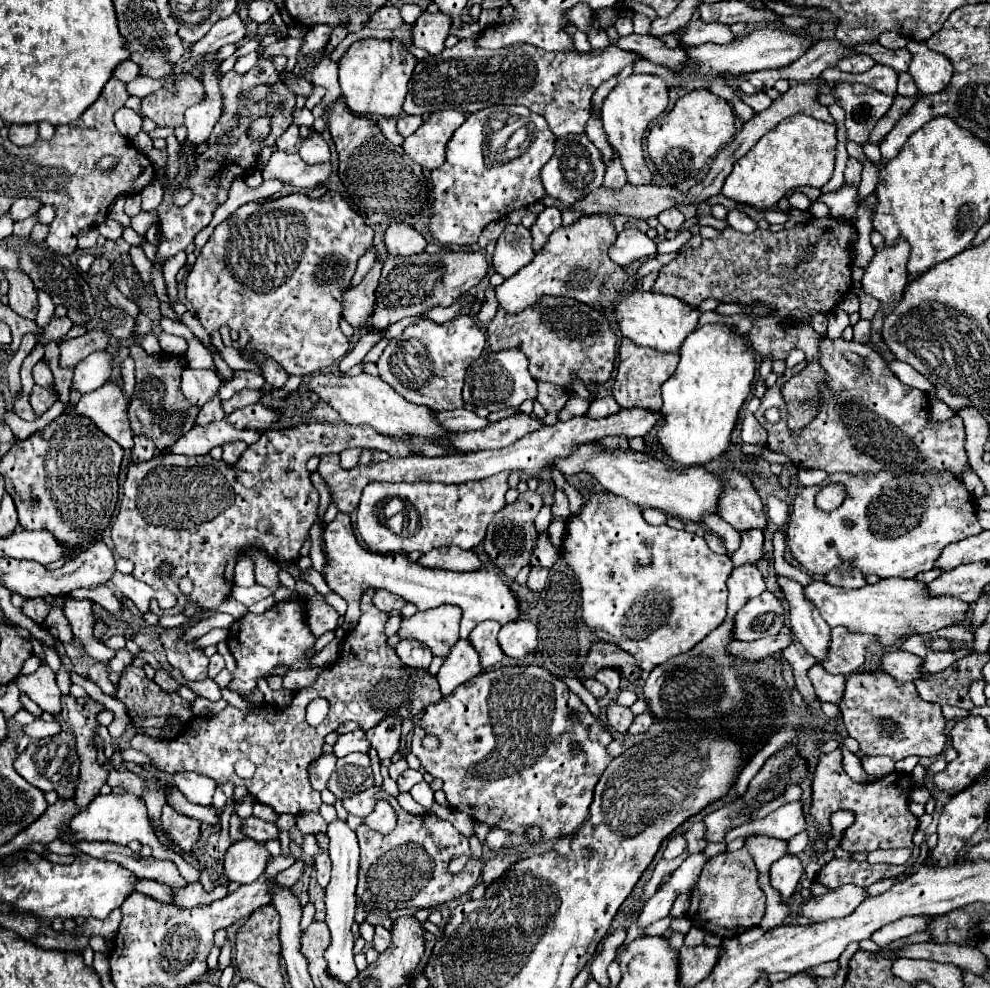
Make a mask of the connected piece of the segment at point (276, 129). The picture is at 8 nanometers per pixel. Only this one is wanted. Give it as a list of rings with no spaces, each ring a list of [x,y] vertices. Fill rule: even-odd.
[[[261,57],[257,61],[257,65],[253,69],[249,69],[247,73],[235,73],[235,71],[227,71],[221,77],[221,92],[223,95],[223,115],[217,123],[217,127],[213,129],[211,137],[207,139],[207,151],[205,153],[197,153],[193,165],[191,165],[191,173],[185,175],[185,167],[187,167],[187,159],[185,153],[179,151],[179,175],[177,177],[185,177],[185,185],[191,187],[193,191],[193,199],[185,205],[185,207],[175,207],[173,205],[173,189],[179,187],[179,181],[167,181],[167,177],[161,179],[161,185],[165,189],[163,193],[163,201],[157,207],[157,215],[159,215],[159,229],[161,229],[161,239],[159,239],[159,247],[157,247],[157,259],[163,261],[167,257],[177,255],[179,251],[187,249],[187,245],[193,241],[193,237],[205,229],[209,225],[209,221],[213,219],[213,211],[227,201],[227,193],[229,187],[235,179],[245,179],[249,173],[255,171],[255,163],[257,157],[261,155],[261,149],[267,145],[275,145],[277,137],[283,135],[283,131],[291,125],[293,119],[293,109],[295,109],[295,93],[289,91],[279,75],[275,73],[271,61],[267,57]],[[257,85],[271,85],[273,87],[273,95],[269,95],[267,99],[261,101],[249,101],[247,97],[243,97],[245,91],[249,91],[251,87]],[[279,101],[285,101],[283,111],[275,111],[275,105]],[[263,115],[273,115],[273,131],[269,133],[269,137],[263,143],[253,143],[247,137],[247,129],[251,125],[253,119],[263,117]]]

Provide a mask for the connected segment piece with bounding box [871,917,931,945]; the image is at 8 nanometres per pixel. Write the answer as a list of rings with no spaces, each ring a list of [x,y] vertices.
[[[903,917],[891,925],[885,925],[883,929],[875,931],[873,933],[873,941],[877,945],[887,945],[891,941],[897,941],[897,939],[905,939],[913,933],[919,933],[919,931],[925,931],[927,925],[931,923],[931,917]]]

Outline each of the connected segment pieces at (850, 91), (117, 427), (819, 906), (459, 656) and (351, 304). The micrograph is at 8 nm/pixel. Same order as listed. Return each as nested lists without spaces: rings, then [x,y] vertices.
[[[835,83],[831,93],[845,111],[847,139],[859,145],[869,141],[875,123],[889,111],[895,99],[893,95],[885,95],[861,83]]]
[[[109,381],[99,389],[83,395],[75,405],[75,411],[79,415],[91,417],[91,421],[95,421],[95,425],[123,449],[133,449],[133,431],[127,419],[127,405],[129,401],[123,393],[123,387]]]
[[[843,885],[835,891],[827,891],[821,897],[807,899],[803,903],[801,915],[809,919],[809,923],[823,923],[829,919],[843,919],[855,911],[859,903],[865,901],[865,889],[857,885]]]
[[[459,639],[447,659],[443,661],[439,673],[437,673],[437,681],[441,685],[441,693],[447,697],[455,691],[455,687],[467,683],[469,679],[477,677],[481,673],[481,665],[479,665],[479,655],[475,653],[473,645],[469,643],[469,639]]]
[[[379,255],[371,271],[363,277],[363,281],[353,289],[343,291],[343,317],[355,329],[361,325],[367,325],[367,317],[371,315],[371,309],[375,305],[375,289],[377,289],[383,263],[385,263],[385,257]]]

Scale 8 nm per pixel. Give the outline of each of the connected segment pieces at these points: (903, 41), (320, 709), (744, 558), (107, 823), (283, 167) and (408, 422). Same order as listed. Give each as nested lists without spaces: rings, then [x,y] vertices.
[[[883,33],[883,35],[879,35],[877,41],[879,41],[879,45],[883,45],[887,49],[901,49],[907,45],[907,37],[897,35],[897,33]]]
[[[315,699],[307,705],[307,721],[311,725],[321,723],[327,717],[327,713],[329,713],[329,705],[327,705],[325,699]]]
[[[749,529],[741,533],[741,547],[731,555],[733,563],[745,565],[745,563],[757,563],[763,557],[763,531],[761,529]]]
[[[109,793],[109,795],[97,795],[91,805],[87,807],[87,811],[77,813],[71,819],[71,835],[67,835],[63,841],[67,843],[67,839],[73,841],[113,841],[117,845],[127,845],[129,841],[139,841],[141,845],[149,845],[152,848],[152,856],[156,859],[171,859],[181,876],[189,883],[200,881],[200,870],[192,867],[184,859],[173,851],[168,850],[156,837],[149,817],[147,817],[147,809],[145,809],[145,801],[133,793]]]
[[[275,151],[265,165],[263,179],[281,179],[285,185],[293,185],[299,189],[313,189],[317,185],[323,185],[329,179],[331,163],[317,163],[309,165],[305,163],[297,153],[285,153]]]
[[[317,373],[317,375],[311,375],[307,389],[319,397],[319,403],[327,403],[329,407],[333,407],[339,413],[341,421],[345,421],[349,425],[365,425],[365,423],[375,425],[375,429],[379,429],[379,433],[387,433],[393,437],[413,435],[411,447],[423,457],[439,457],[439,455],[457,453],[453,447],[441,447],[431,441],[435,435],[449,433],[435,421],[433,411],[423,405],[415,405],[415,403],[403,399],[381,377],[373,377],[367,373],[361,373],[355,377],[345,375],[345,373],[337,373],[337,375]]]

